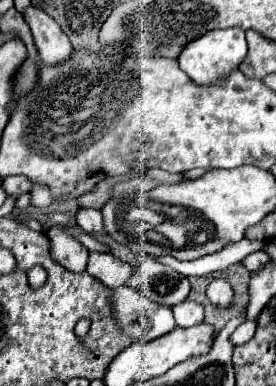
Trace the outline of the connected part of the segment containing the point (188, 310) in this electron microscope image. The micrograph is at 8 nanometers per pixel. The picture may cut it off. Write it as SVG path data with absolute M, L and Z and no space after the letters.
M182 301L178 305L172 307L174 311L174 319L176 319L176 325L178 327L194 327L198 323L204 321L204 307L196 301Z

